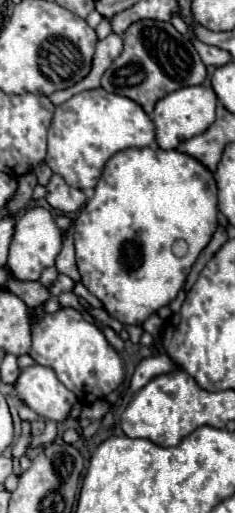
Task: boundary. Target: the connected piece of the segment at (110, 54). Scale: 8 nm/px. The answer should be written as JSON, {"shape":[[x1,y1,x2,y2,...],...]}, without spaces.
{"shape":[[111,32,107,38,99,40,99,42,97,42,97,50,95,50,95,64,93,64,89,76,83,78,79,84,67,88,67,90,59,90,59,92,51,94,49,100,51,100,55,106,59,106,59,104,63,104,65,100,69,100,71,96,83,92,83,90,99,88,99,80,101,80,103,72,111,66,111,60,115,60,115,58,121,54,121,50,123,50,123,40,121,40,121,36,115,34,115,32]]}

